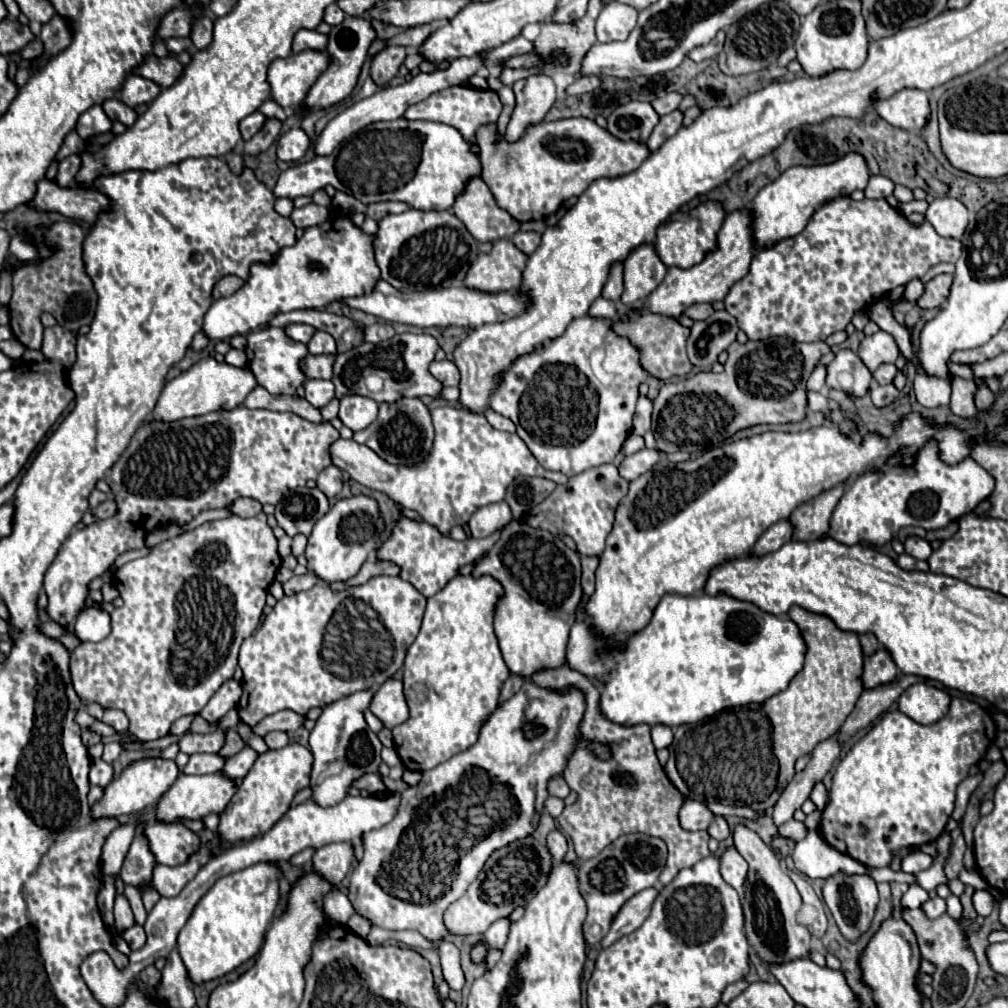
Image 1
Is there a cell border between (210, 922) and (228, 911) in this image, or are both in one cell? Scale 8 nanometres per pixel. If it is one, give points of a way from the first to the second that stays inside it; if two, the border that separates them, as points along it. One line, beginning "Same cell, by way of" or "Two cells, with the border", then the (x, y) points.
Same cell, by way of (214, 922)

